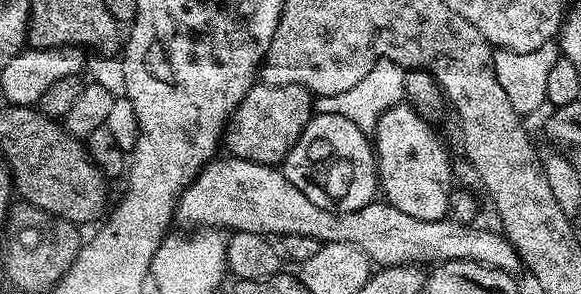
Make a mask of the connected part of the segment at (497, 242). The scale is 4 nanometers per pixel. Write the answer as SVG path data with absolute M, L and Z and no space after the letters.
M234 156L221 157L214 157L212 162L202 166L197 179L178 198L175 218L189 226L185 228L224 228L229 232L242 230L266 236L290 234L311 236L322 244L355 244L359 252L369 257L370 263L381 268L467 260L482 262L497 270L517 272L522 269L523 259L517 247L496 229L480 230L480 225L452 220L415 220L415 216L399 212L399 208L384 200L368 202L363 208L355 208L355 212L319 208L319 204L311 204L276 165L249 162Z

